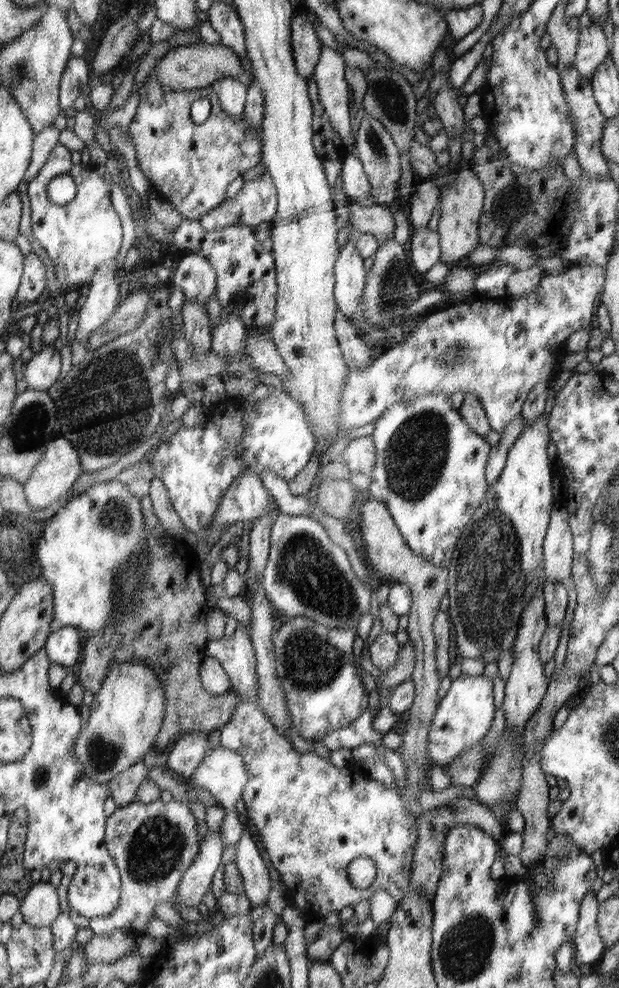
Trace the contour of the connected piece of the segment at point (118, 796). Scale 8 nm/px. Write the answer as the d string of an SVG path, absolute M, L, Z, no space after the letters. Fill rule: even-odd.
M136 762L130 769L116 774L107 782L110 796L119 807L137 800L139 786L147 780L149 769L143 762Z

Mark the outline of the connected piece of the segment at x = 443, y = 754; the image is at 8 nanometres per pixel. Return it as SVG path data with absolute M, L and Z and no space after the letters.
M484 674L478 677L460 676L451 682L447 695L436 707L429 728L427 749L431 766L442 766L443 773L444 766L449 766L462 752L483 739L490 732L495 711L493 683Z

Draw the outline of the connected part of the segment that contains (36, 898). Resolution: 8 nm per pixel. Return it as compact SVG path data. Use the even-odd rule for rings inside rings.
M50 882L34 884L22 900L20 912L30 927L50 927L61 914L57 889Z

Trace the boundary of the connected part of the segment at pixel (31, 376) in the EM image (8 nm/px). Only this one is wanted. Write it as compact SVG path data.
M54 344L35 346L34 354L26 363L26 370L22 377L28 384L29 390L48 391L50 386L60 376L60 354L56 352Z

